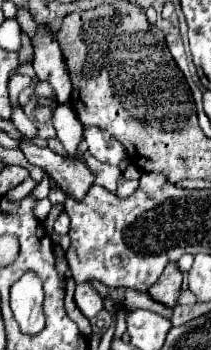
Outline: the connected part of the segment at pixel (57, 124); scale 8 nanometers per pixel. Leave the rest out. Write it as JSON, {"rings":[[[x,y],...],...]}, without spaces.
{"rings":[[[58,105],[52,118],[57,137],[72,158],[82,139],[83,127],[76,112],[69,105]]]}

